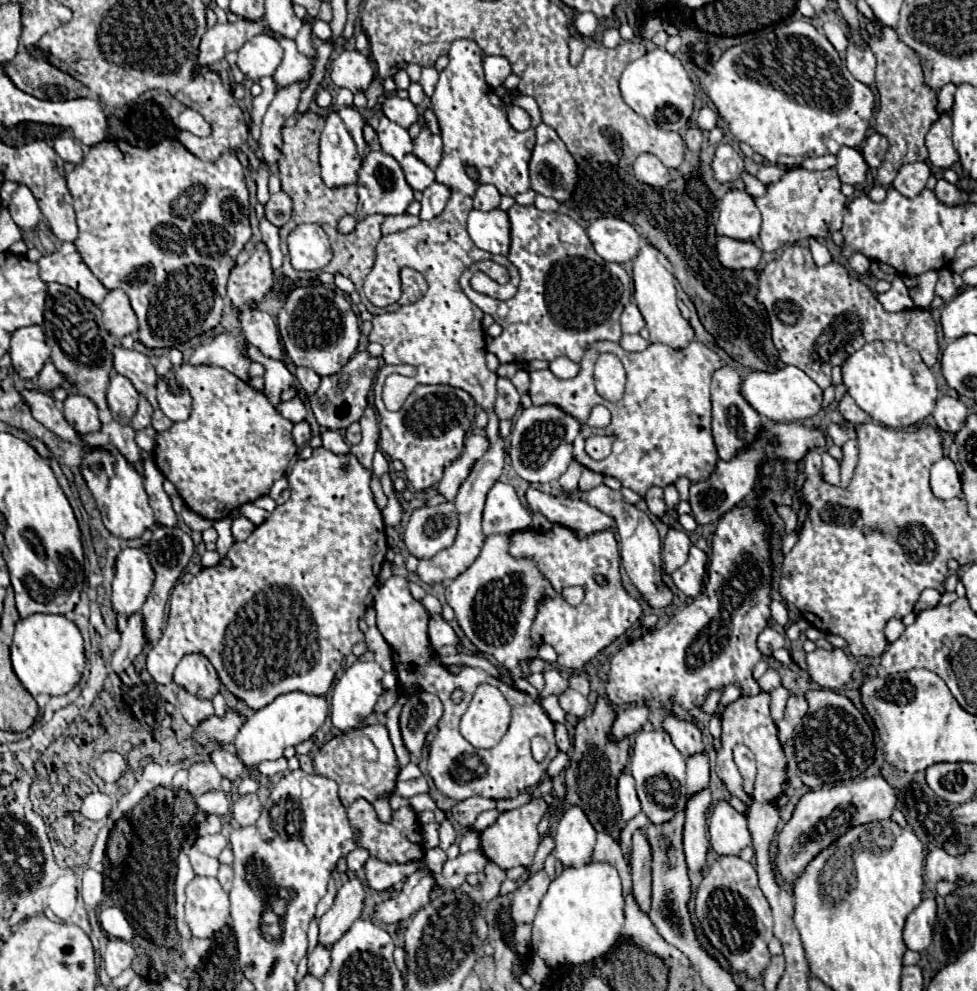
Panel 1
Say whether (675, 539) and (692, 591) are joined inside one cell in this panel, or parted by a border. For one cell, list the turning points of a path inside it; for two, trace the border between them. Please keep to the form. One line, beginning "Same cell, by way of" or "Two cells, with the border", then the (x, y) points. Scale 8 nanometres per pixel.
Two cells, with the border (671, 575), (674, 572), (676, 572), (678, 568), (681, 568), (686, 563), (686, 560), (689, 556), (690, 546), (694, 542)

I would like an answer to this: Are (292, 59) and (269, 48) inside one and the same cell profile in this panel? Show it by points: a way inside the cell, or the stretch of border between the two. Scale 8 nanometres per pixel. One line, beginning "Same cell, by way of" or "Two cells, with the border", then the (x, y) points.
Two cells, with the border (265, 33), (266, 36), (275, 38), (280, 43), (281, 49), (284, 49), (282, 63), (277, 67), (274, 75)

